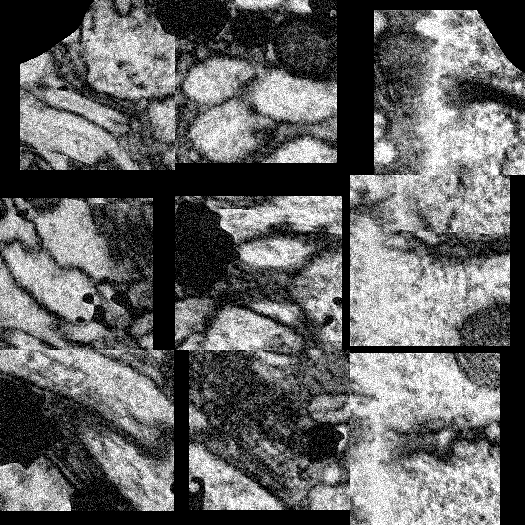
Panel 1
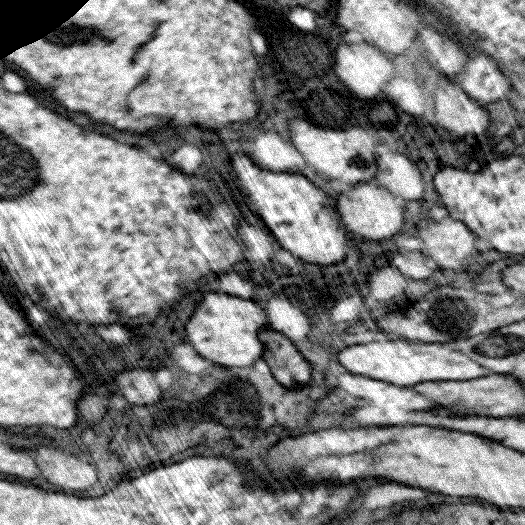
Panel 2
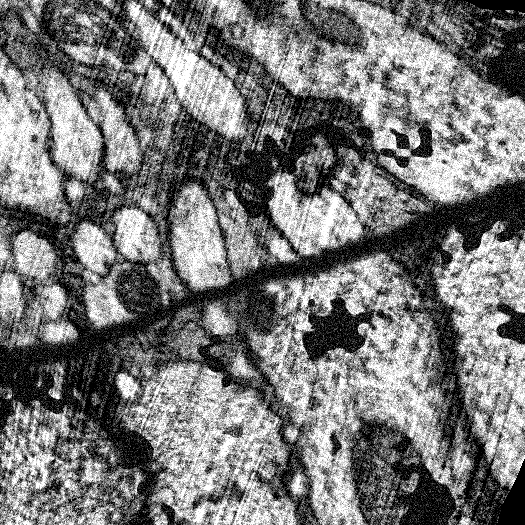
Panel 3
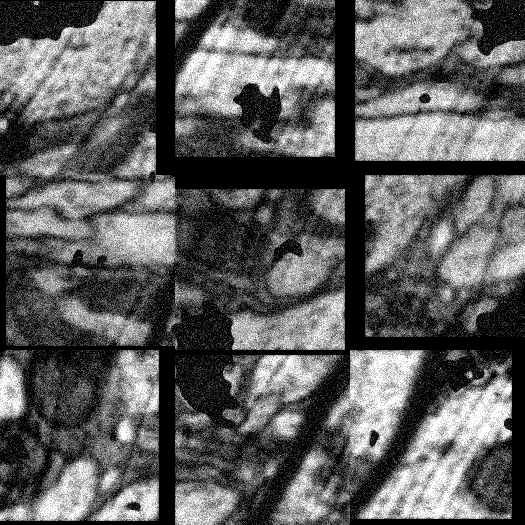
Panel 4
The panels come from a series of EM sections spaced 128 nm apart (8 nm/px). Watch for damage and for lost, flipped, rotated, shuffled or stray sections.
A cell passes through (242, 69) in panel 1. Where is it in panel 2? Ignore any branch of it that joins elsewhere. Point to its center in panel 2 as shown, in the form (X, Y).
(396, 173)

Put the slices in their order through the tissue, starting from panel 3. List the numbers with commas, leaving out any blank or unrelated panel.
3, 2, 1, 4

